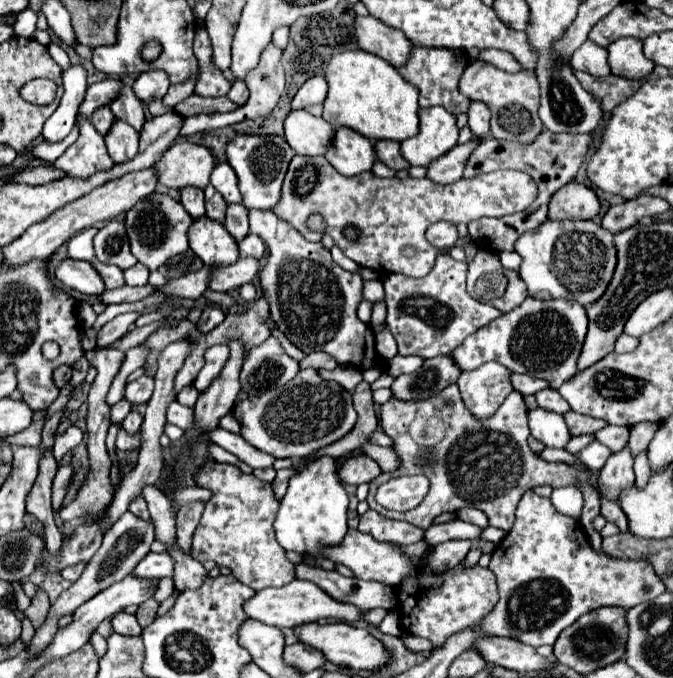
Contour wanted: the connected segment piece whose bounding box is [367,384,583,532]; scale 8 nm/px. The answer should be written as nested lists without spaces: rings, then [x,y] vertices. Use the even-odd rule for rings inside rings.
[[[457,384],[447,386],[437,396],[421,400],[421,402],[401,402],[391,398],[381,406],[381,430],[393,440],[393,450],[399,456],[399,468],[395,472],[379,474],[375,480],[369,482],[369,496],[367,504],[371,510],[387,516],[391,520],[405,520],[419,528],[429,528],[433,520],[443,512],[457,512],[465,506],[479,508],[487,514],[489,526],[509,530],[515,520],[515,508],[521,500],[523,492],[535,486],[579,486],[579,474],[583,472],[581,466],[565,464],[565,462],[545,462],[537,454],[531,452],[527,438],[527,406],[519,392],[511,392],[507,400],[499,406],[493,418],[489,420],[475,420],[471,412],[461,406],[461,394]],[[419,416],[435,416],[443,422],[443,438],[433,446],[421,446],[409,434],[409,426]],[[411,474],[427,474],[431,480],[431,490],[411,512],[393,512],[375,502],[375,490],[379,480],[389,480],[391,476],[411,476]]]

